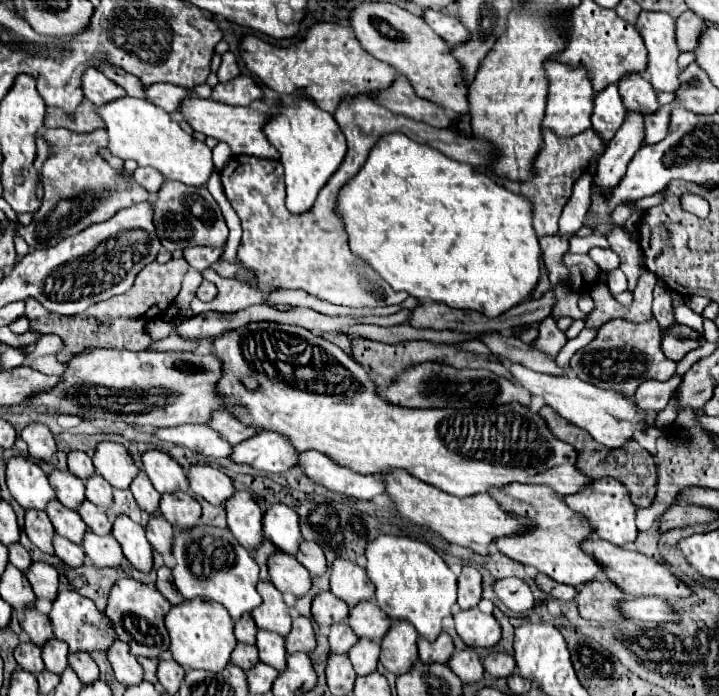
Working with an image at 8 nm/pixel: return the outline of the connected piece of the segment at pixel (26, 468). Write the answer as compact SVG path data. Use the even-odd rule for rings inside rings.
M12 457L6 469L6 485L24 509L46 509L56 497L46 473L26 457Z

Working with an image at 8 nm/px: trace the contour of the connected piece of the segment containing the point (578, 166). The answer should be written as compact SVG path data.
M542 129L544 135L544 149L536 157L536 177L532 181L504 181L504 187L516 195L524 195L532 203L532 221L534 221L534 231L536 235L552 235L558 231L558 219L572 195L572 185L576 179L588 169L588 163L592 157L600 157L602 151L606 149L604 141L594 129L586 129L578 135L572 137L556 137L552 131Z

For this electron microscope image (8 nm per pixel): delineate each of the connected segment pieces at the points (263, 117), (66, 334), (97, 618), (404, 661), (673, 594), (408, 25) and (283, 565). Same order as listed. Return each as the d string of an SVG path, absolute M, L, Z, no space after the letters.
M186 97L182 99L180 115L190 123L194 131L200 131L208 137L214 137L218 141L228 143L234 155L254 155L254 157L266 157L266 159L278 159L278 151L268 143L268 139L262 133L262 125L268 121L268 113L254 111L250 107L228 107L210 99L200 97Z
M172 259L164 265L158 265L154 261L138 273L130 291L116 295L108 301L94 303L92 307L88 307L88 311L80 315L72 315L72 317L50 313L40 301L28 297L26 317L30 319L32 331L38 331L40 335L56 333L62 337L64 349L58 353L60 363L66 363L76 351L84 351L84 347L108 347L108 349L132 349L132 351L146 349L150 345L150 337L144 331L144 323L158 315L158 313L148 313L148 311L150 309L164 311L166 307L170 307L170 303L180 293L186 271L188 271L188 263L184 259Z
M62 589L58 593L58 597L52 603L50 621L52 621L52 627L54 627L54 637L64 641L70 647L70 653L80 653L80 651L108 653L110 645L118 639L118 635L116 635L116 631L112 627L112 621L102 611L96 609L92 599L82 597L76 591Z
M394 623L388 631L388 637L382 639L380 663L386 671L402 675L412 669L418 661L418 635L410 623Z
M598 537L584 539L580 543L580 547L602 565L602 569L606 571L606 577L612 583L616 583L616 587L620 587L624 595L632 595L632 597L656 595L656 597L662 597L662 599L668 599L668 601L674 601L674 599L688 597L690 595L690 589L674 573L670 573L662 563L658 563L658 561L654 561L654 559L638 553L638 551L622 549L618 545L612 545L608 541L602 541Z
M362 1L350 11L350 27L362 47L376 59L392 65L398 73L408 77L416 95L430 99L454 115L468 113L466 85L460 65L450 55L450 45L444 43L422 17L398 7L394 1Z
M276 551L268 559L268 571L270 571L270 581L282 593L304 597L312 589L312 577L308 575L308 571L304 571L304 565L298 563L296 557L284 555L282 551Z

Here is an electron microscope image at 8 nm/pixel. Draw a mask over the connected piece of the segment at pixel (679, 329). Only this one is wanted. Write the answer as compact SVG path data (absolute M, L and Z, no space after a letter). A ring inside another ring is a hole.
M674 321L670 327L662 329L662 335L674 335L674 337L680 337L680 339L702 341L702 335L700 335L696 329L688 327L688 325L684 325L684 323L678 323L678 321Z

